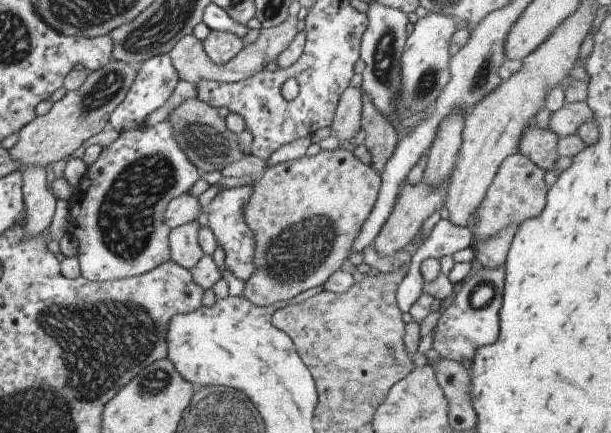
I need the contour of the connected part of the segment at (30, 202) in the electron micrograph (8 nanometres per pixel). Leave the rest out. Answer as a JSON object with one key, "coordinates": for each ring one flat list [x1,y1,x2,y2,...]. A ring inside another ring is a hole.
{"coordinates":[[29,166,21,174,21,192,25,206,25,236,37,236,51,224,55,196,45,186,44,166]]}

